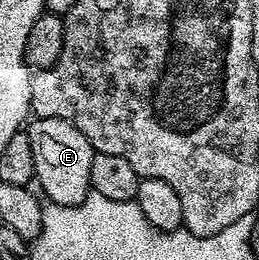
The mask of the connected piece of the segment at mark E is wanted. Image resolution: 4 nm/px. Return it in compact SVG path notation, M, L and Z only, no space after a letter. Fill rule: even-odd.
M59 117L34 118L28 124L27 134L31 141L31 154L35 157L33 177L36 186L41 186L40 194L45 194L48 202L63 207L82 203L91 193L91 161L95 154L91 141L87 141L71 121L63 121Z

